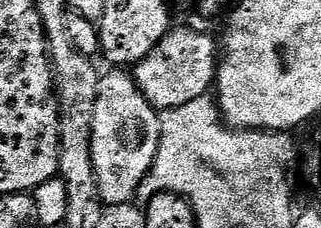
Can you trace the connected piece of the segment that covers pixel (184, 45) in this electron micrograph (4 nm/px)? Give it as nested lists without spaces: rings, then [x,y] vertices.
[[[174,27],[135,68],[135,79],[142,94],[154,108],[175,108],[206,95],[214,87],[219,63],[219,44],[197,28]]]

